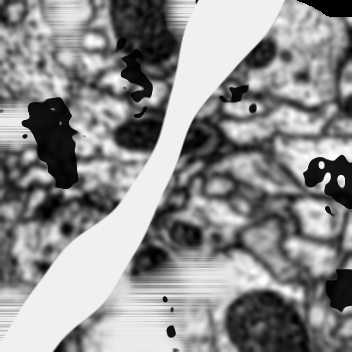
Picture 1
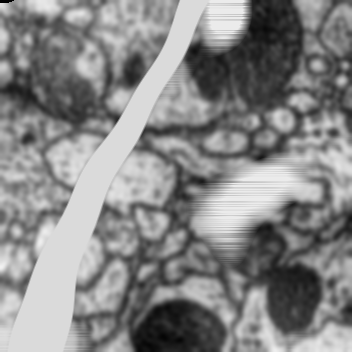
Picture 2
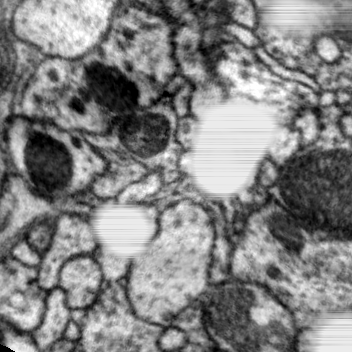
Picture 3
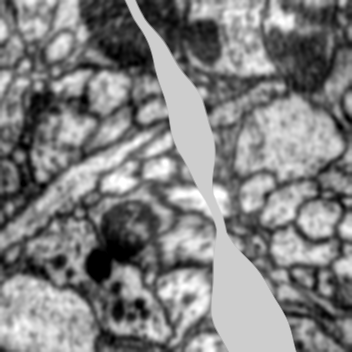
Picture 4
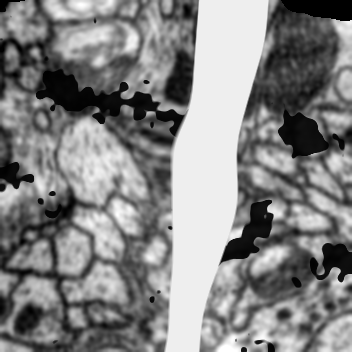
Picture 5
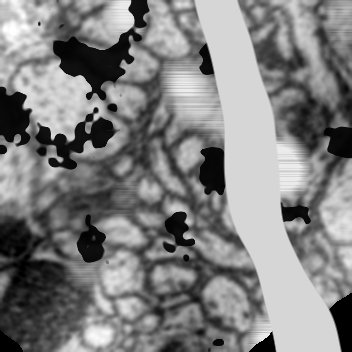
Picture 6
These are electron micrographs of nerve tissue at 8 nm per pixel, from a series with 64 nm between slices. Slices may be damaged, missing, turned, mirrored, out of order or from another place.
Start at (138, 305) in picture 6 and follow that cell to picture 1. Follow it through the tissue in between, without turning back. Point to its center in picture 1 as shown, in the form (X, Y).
(117, 83)

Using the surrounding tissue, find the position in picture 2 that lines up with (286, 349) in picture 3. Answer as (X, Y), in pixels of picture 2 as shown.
(65, 31)

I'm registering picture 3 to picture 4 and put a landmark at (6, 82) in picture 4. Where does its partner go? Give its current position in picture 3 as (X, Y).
(332, 64)

